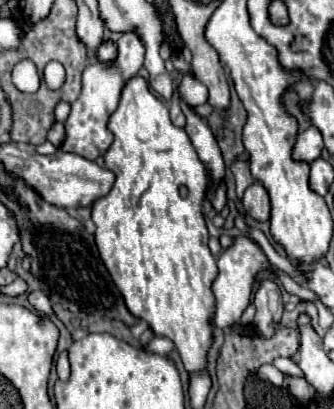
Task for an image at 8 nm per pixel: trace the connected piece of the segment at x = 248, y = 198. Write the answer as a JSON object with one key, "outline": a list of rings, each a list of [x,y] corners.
{"outline":[[[253,182],[243,196],[243,208],[247,210],[247,214],[255,220],[269,220],[269,210],[271,210],[271,202],[269,202],[269,194],[265,190],[265,186],[261,182]]]}

